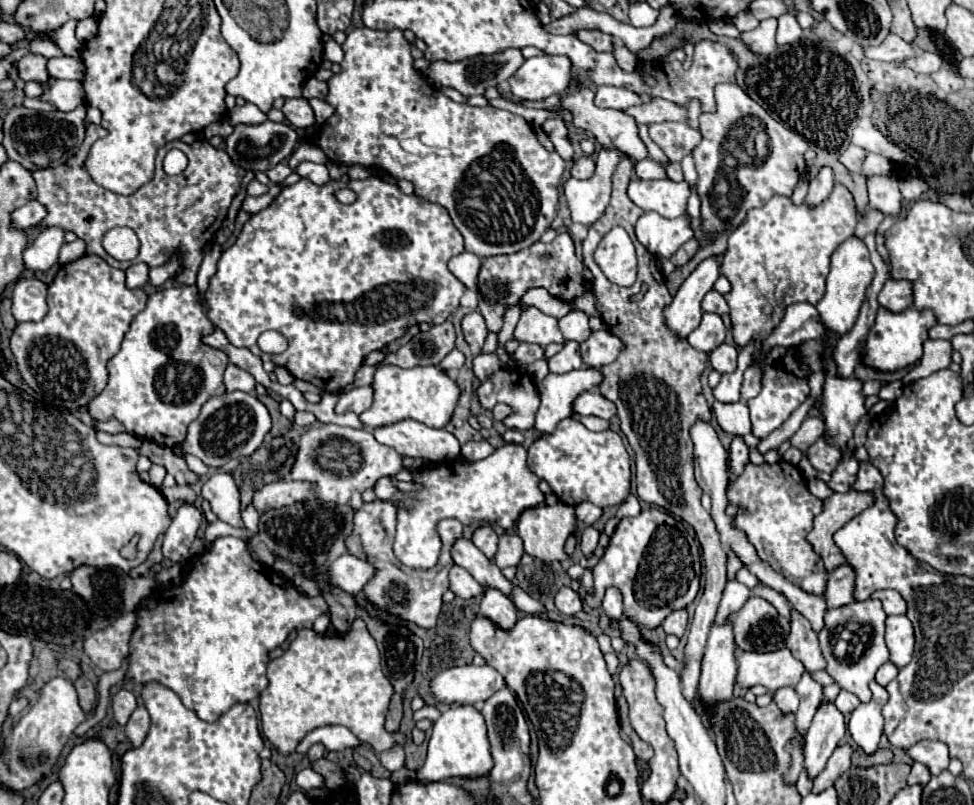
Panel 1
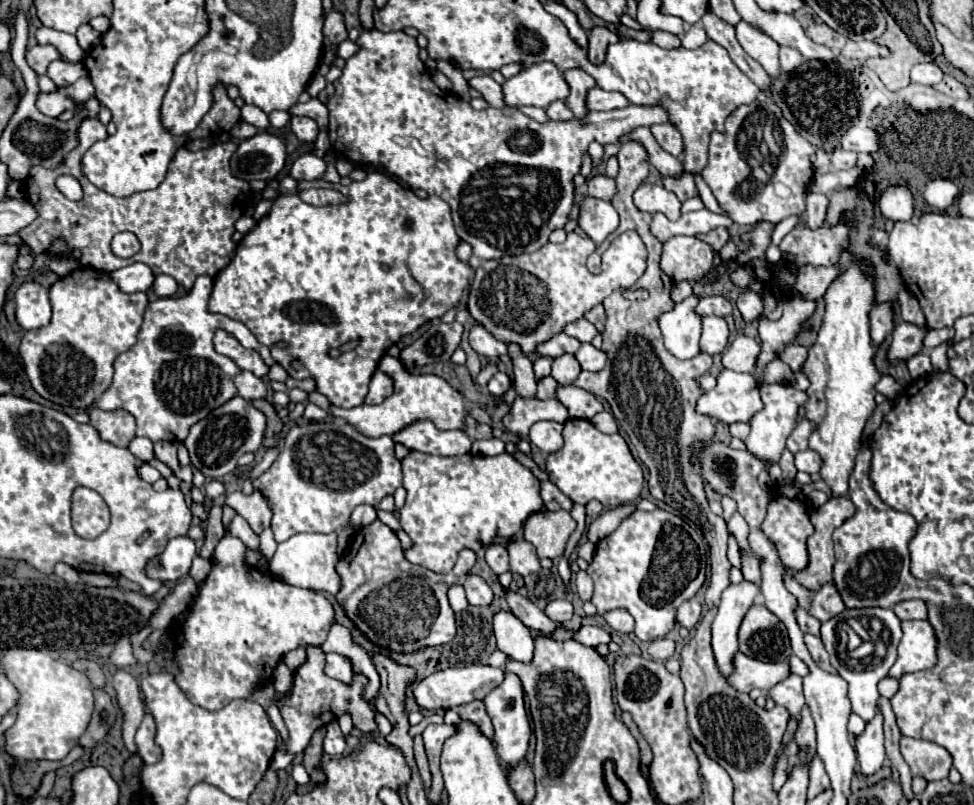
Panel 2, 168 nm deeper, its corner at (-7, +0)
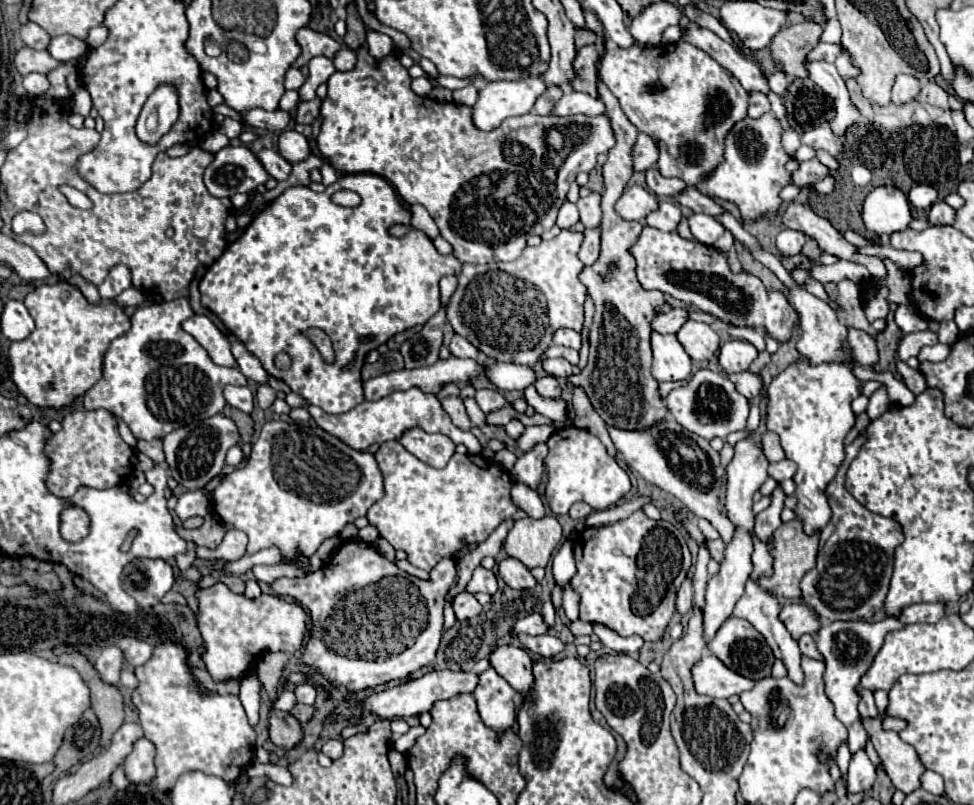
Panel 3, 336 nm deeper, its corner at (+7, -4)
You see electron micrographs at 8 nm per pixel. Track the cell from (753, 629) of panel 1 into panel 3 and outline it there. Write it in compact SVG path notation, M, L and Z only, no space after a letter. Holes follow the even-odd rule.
M730 617L714 635L714 639L710 639L706 643L708 651L712 655L716 655L728 669L734 669L734 673L742 673L742 677L750 677L752 681L764 679L770 675L772 663L774 663L774 653L768 647L768 643L764 641L764 637L744 619L736 619Z

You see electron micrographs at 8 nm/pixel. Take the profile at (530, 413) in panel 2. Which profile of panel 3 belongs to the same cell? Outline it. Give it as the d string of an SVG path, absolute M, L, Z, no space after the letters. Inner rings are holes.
M532 425L532 427L526 427L524 435L516 441L516 445L522 453L526 453L526 451L534 449L534 445L546 443L552 433L554 433L554 429L550 425Z

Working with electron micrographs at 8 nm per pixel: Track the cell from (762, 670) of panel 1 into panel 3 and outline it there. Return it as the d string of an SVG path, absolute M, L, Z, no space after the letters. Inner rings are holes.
M704 653L698 665L694 665L692 681L694 689L700 695L726 697L726 699L730 695L738 695L754 687L754 681L730 671L726 665L722 665L722 661L718 661L718 657L710 653Z

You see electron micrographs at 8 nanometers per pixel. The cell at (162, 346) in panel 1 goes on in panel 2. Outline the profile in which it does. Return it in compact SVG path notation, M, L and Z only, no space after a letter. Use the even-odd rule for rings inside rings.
M202 275L186 295L156 299L148 305L138 341L132 349L116 357L112 385L96 401L98 409L124 409L134 415L138 435L152 441L182 443L196 421L204 419L210 411L236 395L232 379L240 373L240 367L230 357L216 353L212 345L214 333L224 329L242 345L248 345L266 359L270 357L270 349L264 345L260 347L244 323L208 313L206 305L210 293L212 277Z

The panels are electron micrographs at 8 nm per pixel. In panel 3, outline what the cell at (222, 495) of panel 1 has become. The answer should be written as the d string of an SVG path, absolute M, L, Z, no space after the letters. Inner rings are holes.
M206 489L198 491L186 491L178 497L178 505L174 513L180 519L188 519L192 515L208 515L210 513L210 493Z

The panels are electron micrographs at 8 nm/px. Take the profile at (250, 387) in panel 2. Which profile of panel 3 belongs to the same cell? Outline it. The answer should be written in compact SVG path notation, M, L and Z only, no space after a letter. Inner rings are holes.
M226 385L224 389L224 397L226 403L244 411L244 413L252 413L254 407L254 395L248 387L236 387L236 385Z

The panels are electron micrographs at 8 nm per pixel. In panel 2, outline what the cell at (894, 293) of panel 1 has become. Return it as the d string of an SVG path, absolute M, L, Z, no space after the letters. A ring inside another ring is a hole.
M888 301L884 305L874 305L870 311L870 335L876 345L884 341L884 337L894 329L896 317L892 317L892 305Z

